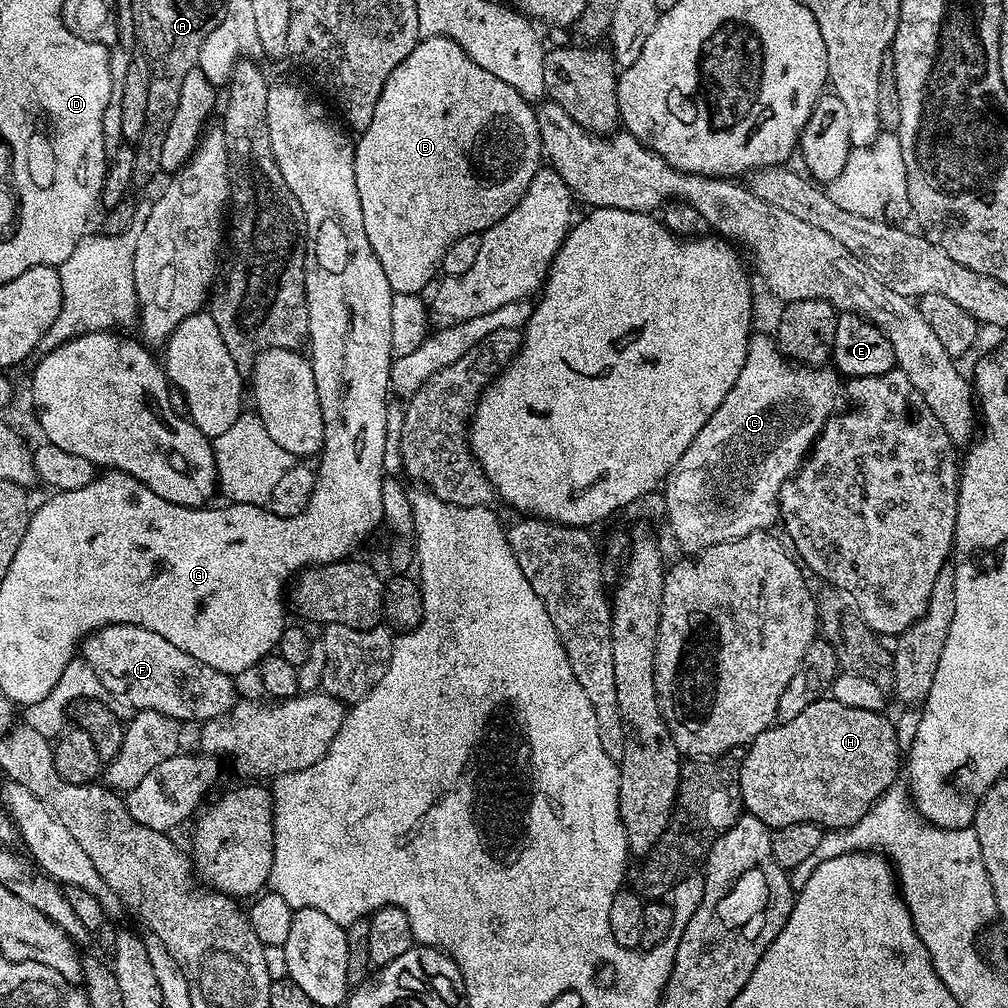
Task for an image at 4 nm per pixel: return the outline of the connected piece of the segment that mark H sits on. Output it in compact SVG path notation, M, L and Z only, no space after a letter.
M825 698L814 702L810 706L806 706L806 710L802 710L802 714L797 714L794 718L790 718L790 722L777 722L772 727L767 728L762 734L758 734L747 745L746 751L743 753L740 761L740 793L744 799L744 807L747 815L758 818L770 830L773 828L781 828L782 826L794 826L798 822L810 822L811 824L819 824L825 830L835 830L837 828L849 828L854 826L854 822L858 822L858 818L862 818L862 814L866 814L872 809L876 801L897 783L899 774L902 772L902 749L898 744L898 738L895 736L895 726L891 719L887 720L884 712L871 712L870 710L854 710L854 706L842 706L842 702L831 698Z

